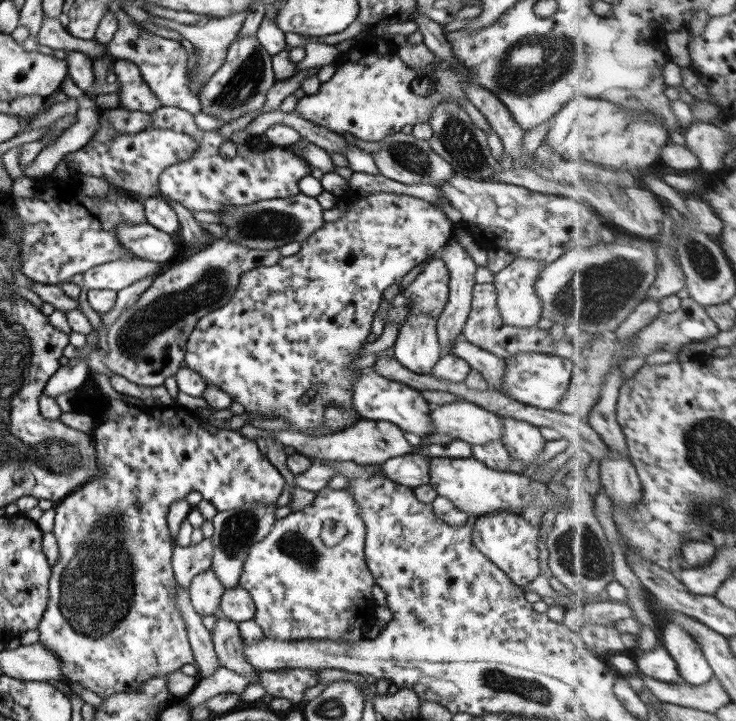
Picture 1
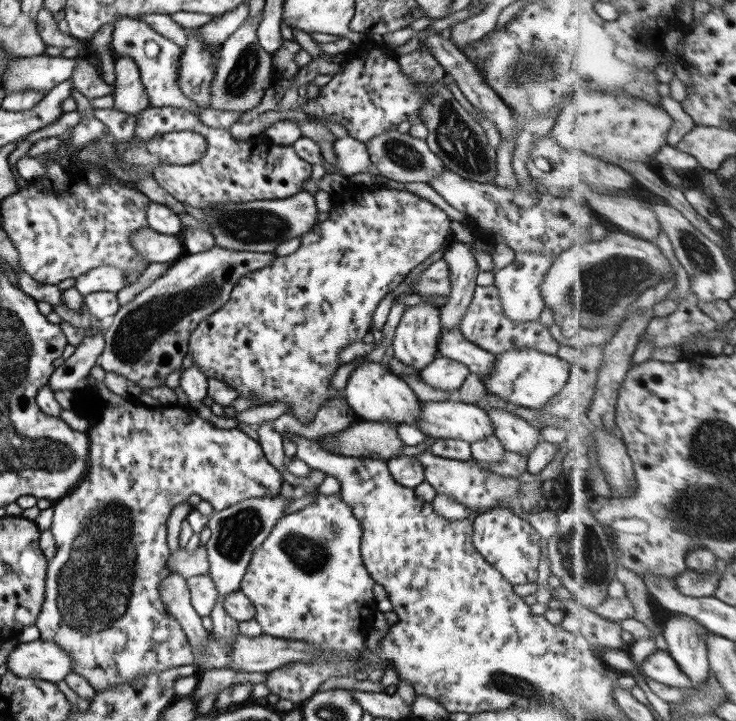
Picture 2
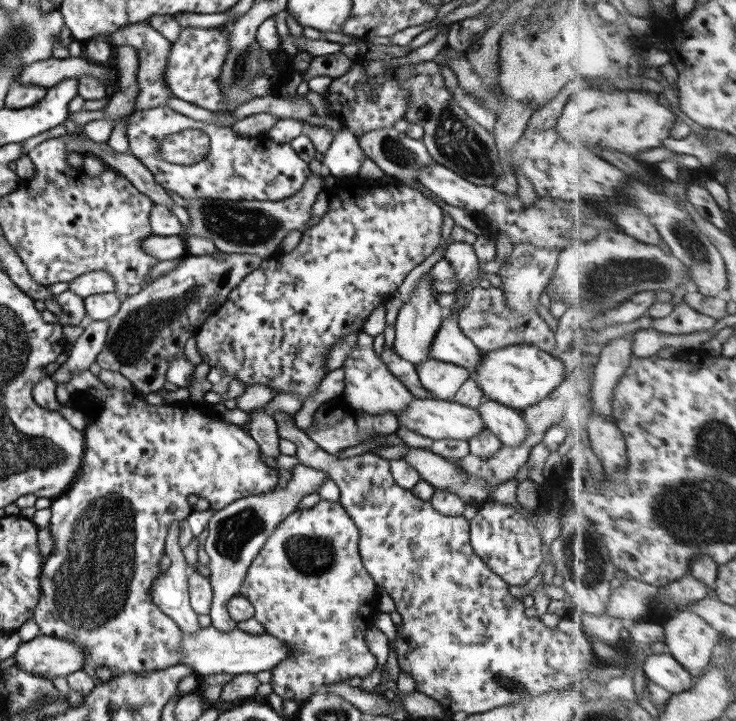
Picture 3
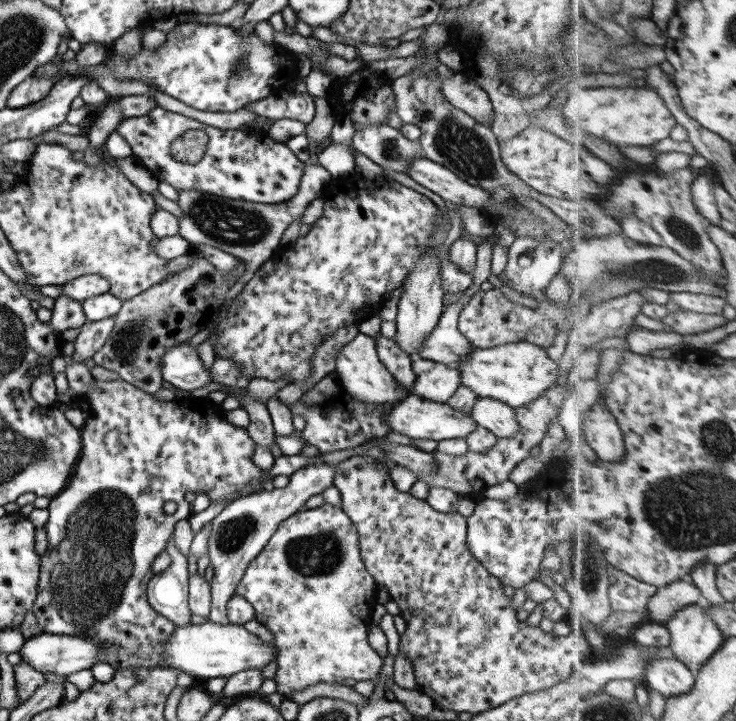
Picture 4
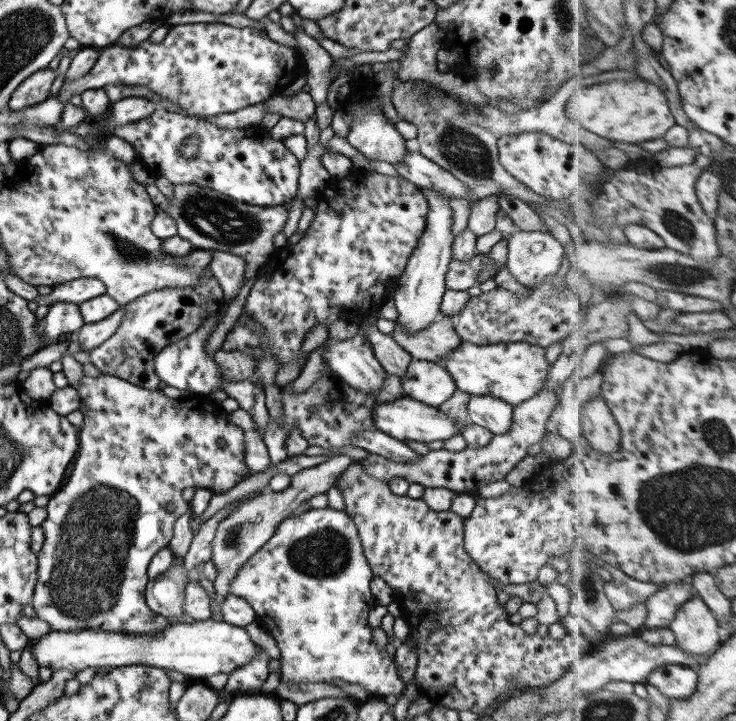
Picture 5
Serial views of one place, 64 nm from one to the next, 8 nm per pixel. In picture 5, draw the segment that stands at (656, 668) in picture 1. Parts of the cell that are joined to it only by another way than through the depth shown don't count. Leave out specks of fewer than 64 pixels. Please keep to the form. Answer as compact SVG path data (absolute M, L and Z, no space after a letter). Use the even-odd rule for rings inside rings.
M681 664L658 667L648 682L674 699L690 698L698 690L700 671Z

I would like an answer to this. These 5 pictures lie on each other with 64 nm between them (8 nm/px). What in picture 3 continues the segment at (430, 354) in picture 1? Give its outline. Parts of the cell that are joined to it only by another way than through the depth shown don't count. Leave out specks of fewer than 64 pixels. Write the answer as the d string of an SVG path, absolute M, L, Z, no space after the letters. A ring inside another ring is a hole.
M428 272L419 280L410 299L400 309L396 323L393 325L395 327L393 350L404 360L409 360L415 365L429 359L431 344L444 319L446 311L437 303L436 295L438 292L432 289L432 279Z

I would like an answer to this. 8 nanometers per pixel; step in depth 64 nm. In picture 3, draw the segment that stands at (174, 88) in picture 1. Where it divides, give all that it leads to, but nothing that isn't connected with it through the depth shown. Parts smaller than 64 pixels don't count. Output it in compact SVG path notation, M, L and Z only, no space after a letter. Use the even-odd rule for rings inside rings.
M148 21L130 24L130 26L120 28L118 32L114 32L114 34L110 36L110 43L114 47L130 45L130 47L136 49L136 53L138 53L139 72L136 78L138 80L140 92L137 98L135 112L166 105L168 99L174 97L174 93L170 90L168 84L166 84L166 80L164 80L166 59L168 59L168 55L170 55L172 42L169 42L160 32L154 30L154 28L148 24Z

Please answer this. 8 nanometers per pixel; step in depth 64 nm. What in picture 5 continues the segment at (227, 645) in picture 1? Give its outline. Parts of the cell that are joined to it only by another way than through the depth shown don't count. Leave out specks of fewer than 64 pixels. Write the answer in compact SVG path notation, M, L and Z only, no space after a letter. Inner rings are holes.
M334 455L328 461L300 470L291 477L292 481L285 490L274 492L266 488L258 496L254 496L254 498L238 504L236 508L232 508L227 513L229 515L224 520L220 520L212 542L211 562L217 570L216 578L213 580L217 607L214 610L212 620L222 621L221 604L229 595L230 583L236 578L238 571L248 563L248 559L258 553L270 541L277 530L277 526L288 519L292 515L292 511L296 507L300 507L304 500L309 501L316 495L326 494L333 488L334 482L352 461L354 459L347 455Z

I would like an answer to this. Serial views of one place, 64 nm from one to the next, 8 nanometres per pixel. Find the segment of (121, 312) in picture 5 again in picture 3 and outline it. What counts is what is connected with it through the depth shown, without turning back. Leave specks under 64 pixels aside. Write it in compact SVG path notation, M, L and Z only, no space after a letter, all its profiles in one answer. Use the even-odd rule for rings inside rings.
M110 319L98 320L84 328L82 335L72 344L66 362L58 368L52 368L50 377L57 385L69 385L74 374L84 372L97 359L106 344L106 335L110 324Z

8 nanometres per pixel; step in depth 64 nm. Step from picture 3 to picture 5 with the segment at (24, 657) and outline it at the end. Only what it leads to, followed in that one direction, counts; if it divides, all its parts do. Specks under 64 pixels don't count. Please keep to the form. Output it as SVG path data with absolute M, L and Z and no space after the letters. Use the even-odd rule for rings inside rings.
M223 621L192 622L192 624L170 625L155 634L122 634L94 631L51 631L40 637L31 653L38 666L54 670L71 670L78 673L84 668L105 666L107 668L126 665L152 665L154 668L178 670L189 679L204 681L214 674L230 674L255 658L258 646L245 628L238 628Z

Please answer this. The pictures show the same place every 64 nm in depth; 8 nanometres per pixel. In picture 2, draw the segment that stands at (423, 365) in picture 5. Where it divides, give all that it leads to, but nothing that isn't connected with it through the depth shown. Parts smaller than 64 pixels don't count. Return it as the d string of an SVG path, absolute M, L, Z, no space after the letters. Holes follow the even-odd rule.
M438 356L431 364L423 368L420 376L424 383L428 383L432 388L456 392L468 376L469 368L462 363L451 358Z

